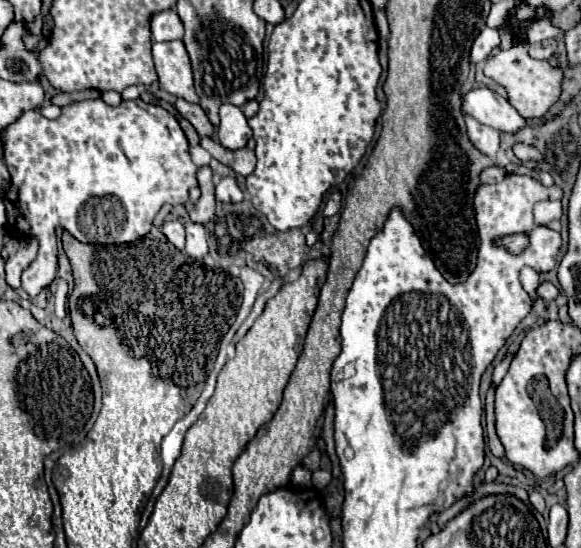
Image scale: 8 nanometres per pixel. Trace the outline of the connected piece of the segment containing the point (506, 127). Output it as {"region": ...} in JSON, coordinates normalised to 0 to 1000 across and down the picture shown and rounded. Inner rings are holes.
{"region":[[[816,161],[795,175],[795,204],[826,226],[864,241],[892,241],[905,219],[874,190],[874,182],[843,161]]]}

